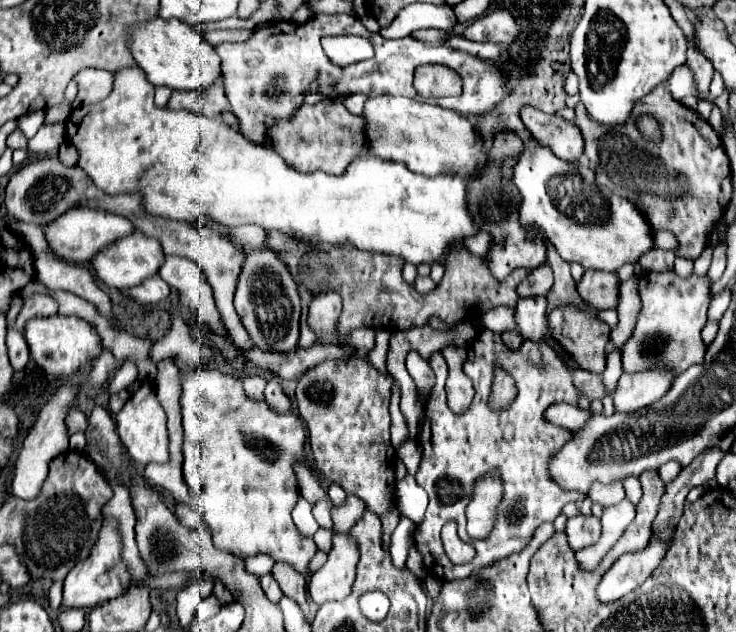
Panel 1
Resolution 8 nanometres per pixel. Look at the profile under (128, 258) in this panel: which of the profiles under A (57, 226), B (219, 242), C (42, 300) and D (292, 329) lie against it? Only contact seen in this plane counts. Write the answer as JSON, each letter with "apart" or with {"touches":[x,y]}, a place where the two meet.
{"A":{"touches":[112,243]},"B":{"touches":[154,238]},"C":"apart","D":"apart"}

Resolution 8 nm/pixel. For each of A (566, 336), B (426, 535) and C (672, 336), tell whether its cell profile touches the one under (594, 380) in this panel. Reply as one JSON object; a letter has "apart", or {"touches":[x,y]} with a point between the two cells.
{"A":{"touches":[589,371]},"B":{"touches":[573,382]},"C":"apart"}

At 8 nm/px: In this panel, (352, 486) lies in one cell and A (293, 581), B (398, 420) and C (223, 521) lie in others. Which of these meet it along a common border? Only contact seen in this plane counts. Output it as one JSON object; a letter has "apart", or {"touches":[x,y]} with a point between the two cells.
{"A":"apart","B":{"touches":[390,418]},"C":{"touches":[304,425]}}

